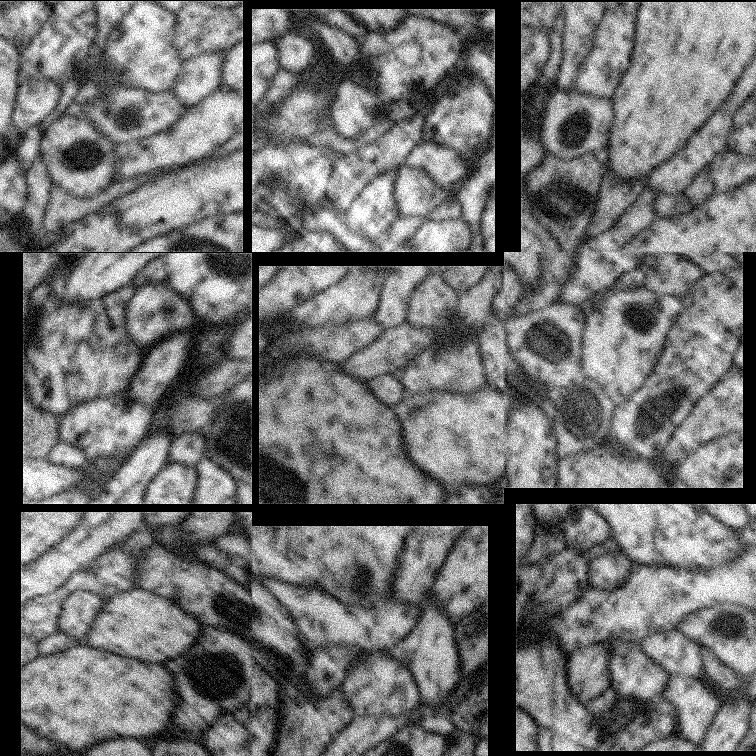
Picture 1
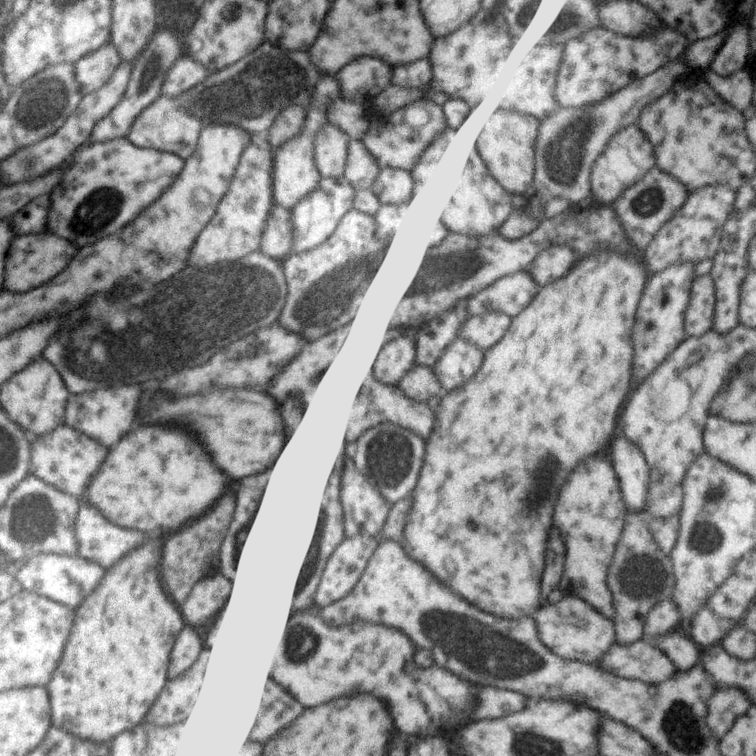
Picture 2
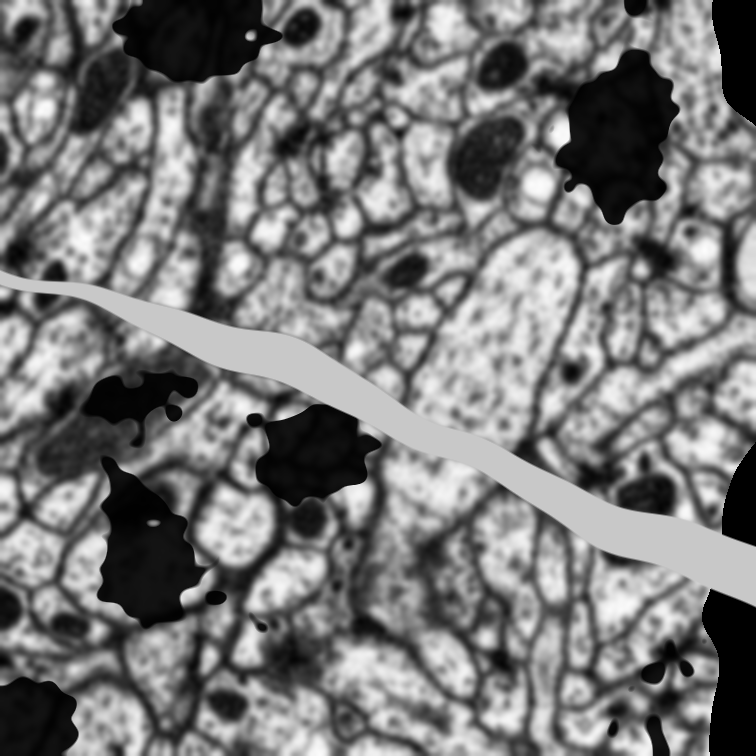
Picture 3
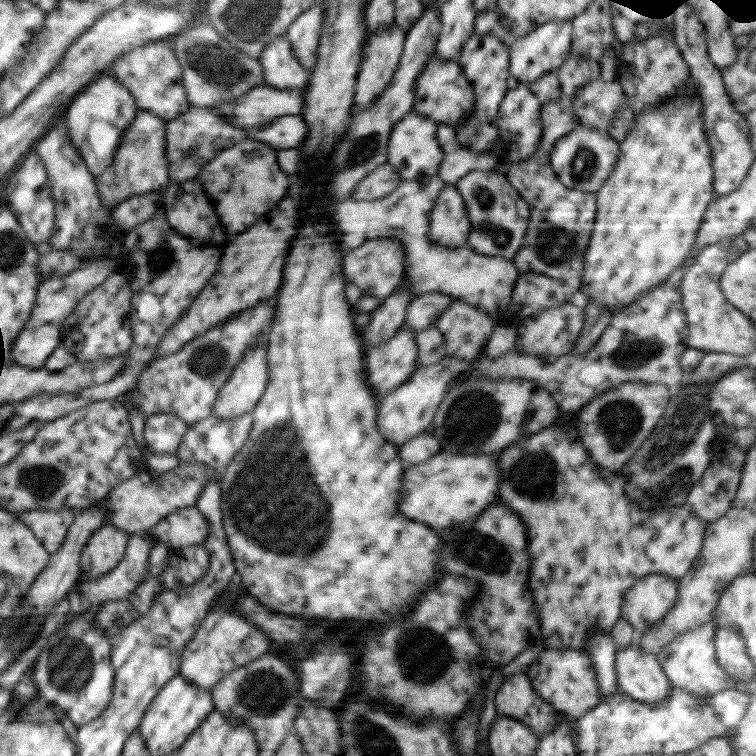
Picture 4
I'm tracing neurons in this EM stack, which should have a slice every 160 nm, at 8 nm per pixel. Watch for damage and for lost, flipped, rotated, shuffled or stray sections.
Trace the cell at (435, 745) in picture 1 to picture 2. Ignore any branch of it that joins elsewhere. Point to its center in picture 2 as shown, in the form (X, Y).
(517, 755)

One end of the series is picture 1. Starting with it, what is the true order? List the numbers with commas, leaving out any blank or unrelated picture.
1, 4, 3, 2

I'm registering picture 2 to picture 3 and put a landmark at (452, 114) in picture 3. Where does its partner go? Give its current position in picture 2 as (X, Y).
(526, 97)

